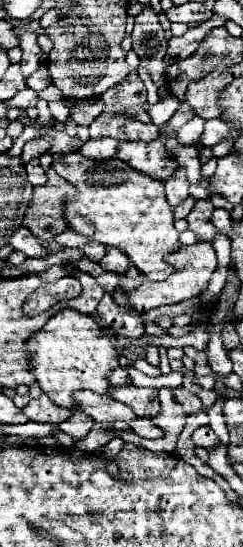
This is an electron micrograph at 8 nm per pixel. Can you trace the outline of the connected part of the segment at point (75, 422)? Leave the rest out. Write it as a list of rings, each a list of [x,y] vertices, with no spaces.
[[[75,411],[75,415],[71,419],[59,423],[59,429],[63,433],[71,435],[75,441],[79,441],[79,439],[83,439],[91,431],[93,425],[95,425],[95,421],[89,415],[85,415],[83,411]]]

